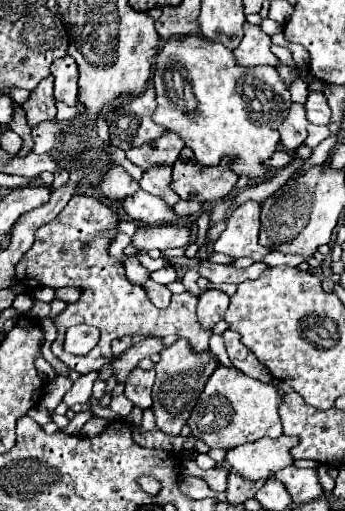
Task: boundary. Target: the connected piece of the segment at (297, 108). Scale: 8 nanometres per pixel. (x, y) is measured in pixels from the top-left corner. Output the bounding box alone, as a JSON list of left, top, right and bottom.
[278,104,308,150]

